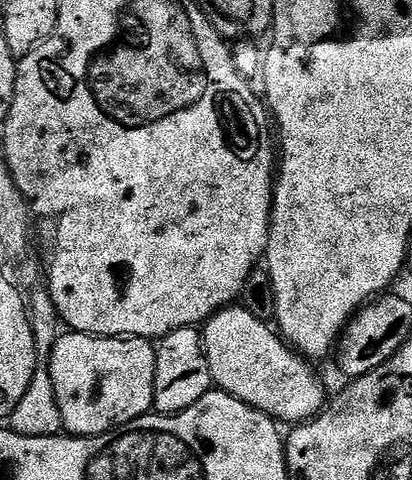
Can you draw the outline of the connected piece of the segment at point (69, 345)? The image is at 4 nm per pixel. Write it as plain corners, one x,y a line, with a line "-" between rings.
69,330
56,340
50,362
52,364
47,364
46,370
54,381
64,431
73,437
104,435
153,410
156,401
156,347
147,339
87,335

